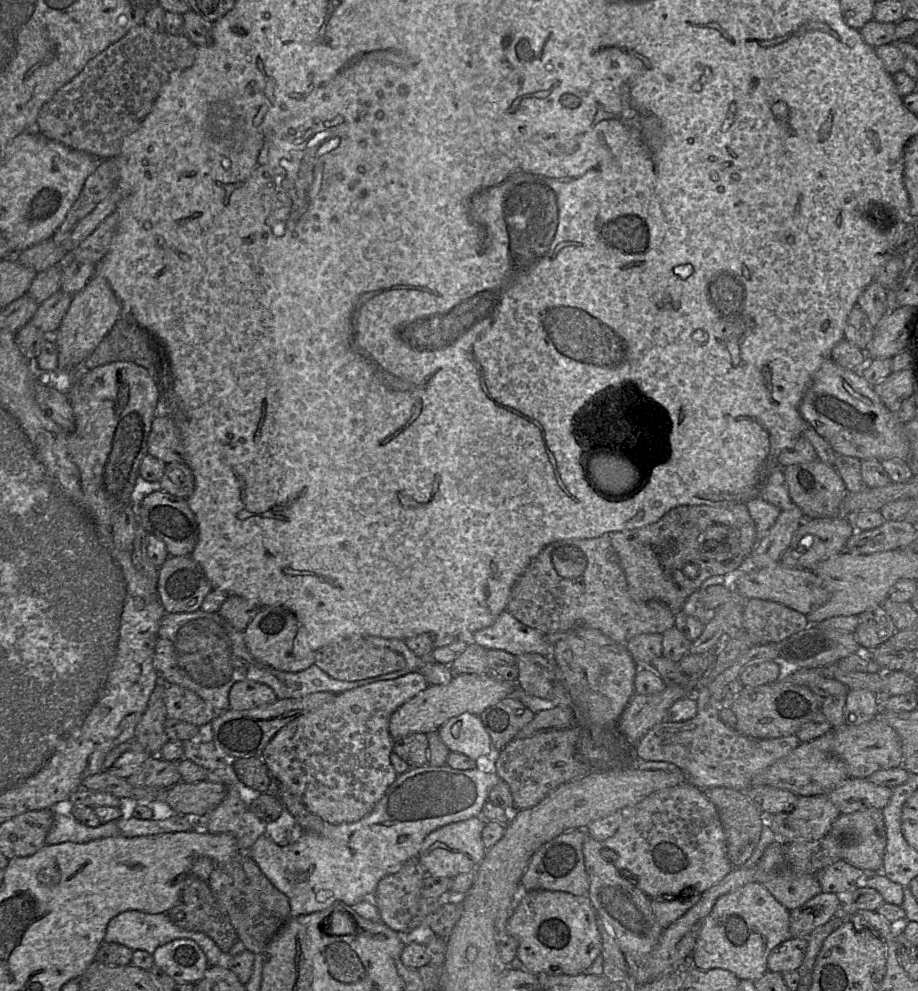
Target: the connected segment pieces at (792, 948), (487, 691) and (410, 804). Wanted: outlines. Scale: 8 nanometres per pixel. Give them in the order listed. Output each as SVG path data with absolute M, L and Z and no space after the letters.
M791 937L775 947L767 962L768 970L781 974L800 970L808 946L807 938Z
M491 672L483 674L459 674L447 684L429 685L425 690L401 705L389 721L391 737L399 739L412 733L427 734L437 729L452 717L463 713L480 715L486 708L509 697L516 688L515 681L502 680Z
M425 764L420 767L410 768L410 770L397 775L395 781L387 788L386 792L374 806L372 811L360 820L342 824L331 824L325 821L324 827L321 832L303 832L297 841L286 846L278 845L271 838L263 834L257 839L257 841L247 853L255 861L261 872L273 884L273 886L275 886L280 892L288 897L290 904L290 917L297 917L300 915L319 912L330 907L337 901L341 901L347 906L353 907L360 901L364 900L365 895L374 893L379 881L382 878L387 875L396 873L408 860L417 857L422 842L429 833L453 822L459 822L475 816L481 816L483 805L488 800L491 789L501 780L502 779L497 775L496 772L485 772L479 770L478 768L470 770L459 770L451 768L446 764L444 764L443 766L430 766L428 764Z

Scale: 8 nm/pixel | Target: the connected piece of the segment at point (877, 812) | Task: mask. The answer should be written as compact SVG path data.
M868 808L849 814L840 814L832 823L830 833L843 841L842 860L864 870L867 874L882 872L887 843L882 809Z

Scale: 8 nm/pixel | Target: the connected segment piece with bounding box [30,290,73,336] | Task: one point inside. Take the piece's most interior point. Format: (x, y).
(50, 313)

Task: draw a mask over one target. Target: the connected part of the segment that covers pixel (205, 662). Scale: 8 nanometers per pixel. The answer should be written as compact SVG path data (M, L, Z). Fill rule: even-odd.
M198 609L187 613L166 613L163 616L158 630L153 666L159 675L159 680L192 690L208 702L216 712L223 712L229 709L229 692L238 681L250 680L265 684L273 689L278 699L301 698L315 692L338 694L373 682L396 679L419 671L427 661L427 658L416 656L406 646L404 640L374 636L365 637L365 640L370 646L387 648L401 654L405 659L405 667L388 674L357 681L334 679L316 664L298 672L276 670L252 657L245 644L243 631L236 630L218 612L210 613Z

